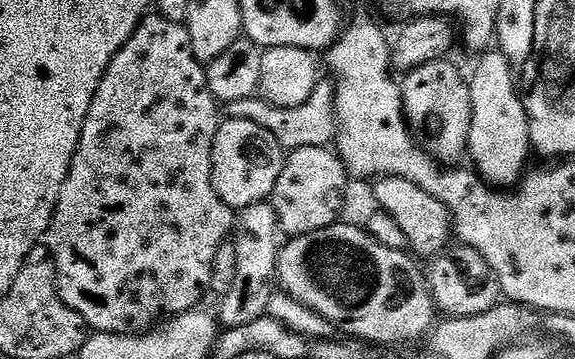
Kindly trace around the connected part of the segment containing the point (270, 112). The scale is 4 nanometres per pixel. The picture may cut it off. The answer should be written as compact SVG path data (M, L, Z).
M320 81L315 86L313 97L309 97L305 105L274 107L272 103L266 103L262 97L256 97L228 103L225 111L232 119L253 121L253 125L261 125L265 133L273 133L273 137L277 137L277 141L287 153L306 147L327 147L335 138L335 88L327 81Z

